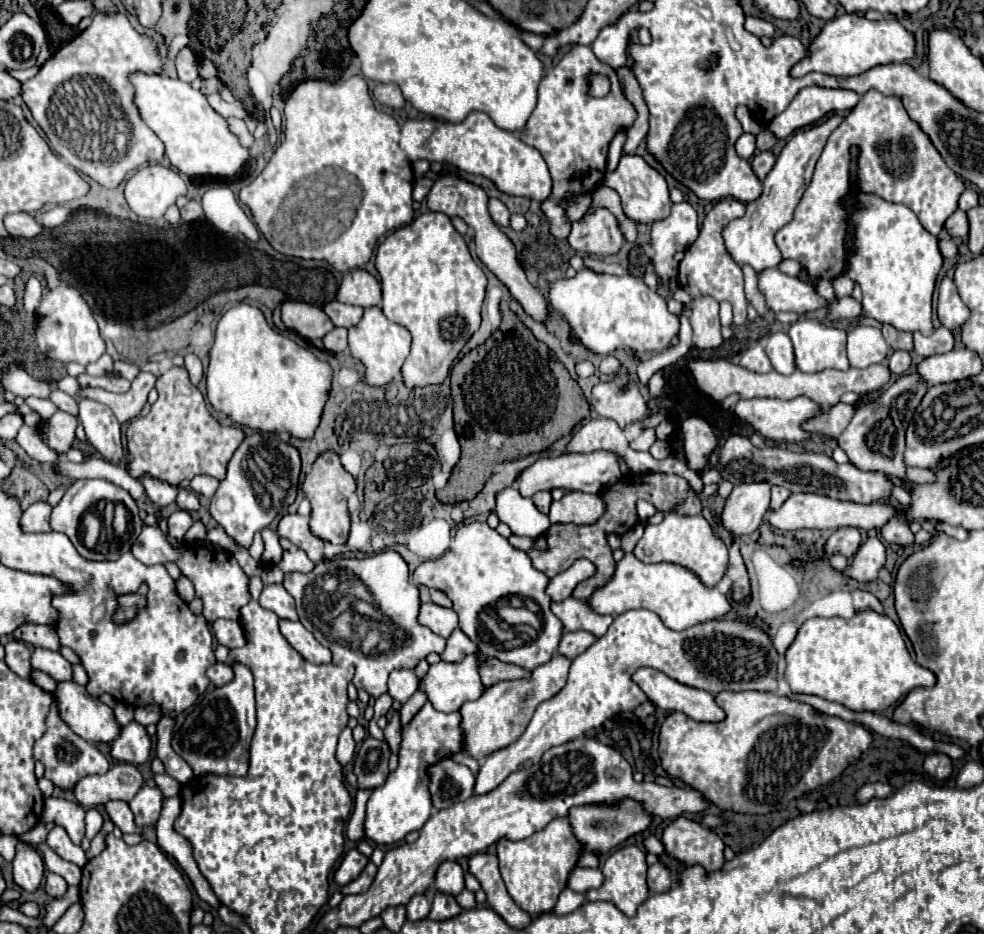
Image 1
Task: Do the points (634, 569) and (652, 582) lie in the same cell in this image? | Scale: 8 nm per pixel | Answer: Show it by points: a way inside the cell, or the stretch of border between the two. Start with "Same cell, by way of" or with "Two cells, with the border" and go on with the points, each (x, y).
Same cell, by way of (649, 584)

